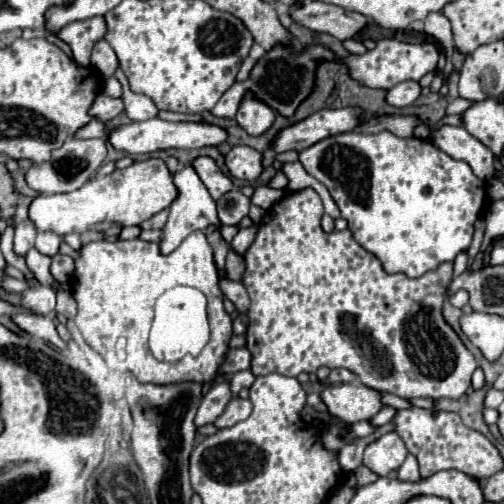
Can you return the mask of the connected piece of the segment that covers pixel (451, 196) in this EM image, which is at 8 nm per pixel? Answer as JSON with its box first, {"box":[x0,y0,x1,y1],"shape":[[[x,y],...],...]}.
{"box":[299,130,487,278],"shape":[[[387,130],[371,134],[371,132],[345,132],[339,136],[329,136],[327,140],[321,140],[319,144],[313,144],[305,150],[299,152],[299,162],[303,164],[303,168],[317,178],[321,184],[325,184],[325,188],[329,190],[331,198],[335,200],[335,204],[341,210],[341,216],[347,220],[349,230],[353,232],[353,238],[371,254],[375,254],[379,258],[379,262],[383,264],[383,270],[387,274],[405,274],[409,278],[419,278],[429,270],[435,270],[439,264],[443,262],[453,262],[455,256],[463,250],[467,250],[471,246],[473,240],[473,232],[475,232],[475,220],[483,214],[485,206],[487,206],[487,184],[483,180],[479,180],[473,172],[469,164],[463,164],[461,160],[453,160],[451,156],[447,156],[445,152],[441,152],[439,148],[435,148],[431,142],[427,140],[419,140],[419,138],[399,138]]]}

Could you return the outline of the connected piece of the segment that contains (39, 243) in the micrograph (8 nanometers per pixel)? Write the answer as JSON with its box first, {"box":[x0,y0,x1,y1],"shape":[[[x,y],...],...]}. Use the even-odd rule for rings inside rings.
{"box":[35,232,59,258],"shape":[[[41,232],[41,234],[37,234],[35,248],[37,248],[41,254],[53,258],[53,256],[59,252],[59,236],[55,236],[53,232]]]}

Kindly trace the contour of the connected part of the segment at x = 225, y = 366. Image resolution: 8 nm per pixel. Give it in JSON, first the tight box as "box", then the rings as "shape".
{"box":[219,348,251,376],"shape":[[[231,348],[225,356],[225,362],[219,366],[219,376],[233,376],[235,372],[249,370],[251,366],[251,354],[247,348]]]}

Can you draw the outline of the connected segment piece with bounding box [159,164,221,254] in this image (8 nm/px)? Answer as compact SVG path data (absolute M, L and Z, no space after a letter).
M187 164L183 170L177 170L173 176L173 184L177 188L177 198L171 202L169 206L169 220L163 228L163 238L159 242L161 252L169 254L173 252L191 232L195 230L207 230L209 226L221 228L221 222L217 218L217 208L215 208L215 200L211 200L205 184L201 182L199 174L195 172L195 168L191 164Z

